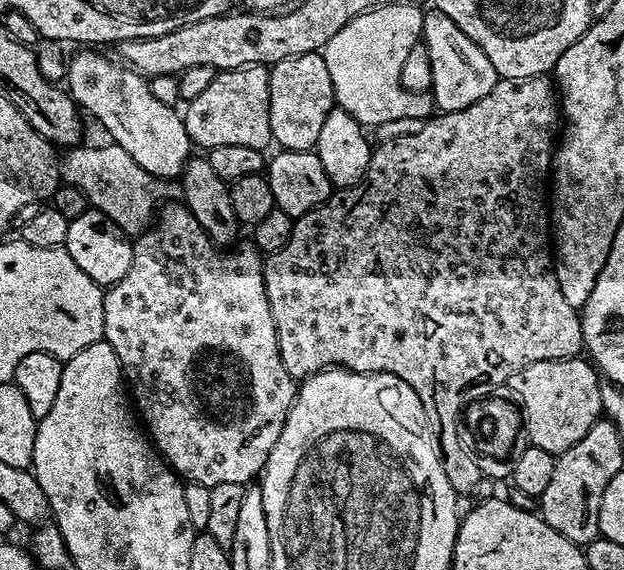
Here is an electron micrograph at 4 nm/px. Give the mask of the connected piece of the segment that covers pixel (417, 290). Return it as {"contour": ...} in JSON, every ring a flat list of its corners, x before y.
{"contour":[[543,75,514,77,513,79,497,78,494,89,490,89,490,93,486,93,486,97,474,101,474,105,466,105,466,109,458,109,457,111,445,111,433,114,431,118,424,122,422,130,418,133,414,133,410,137,394,137,390,141,379,144,373,150,372,160,368,162,368,171,364,175,364,178,359,183,355,183,353,187,342,187,333,190,326,202,320,204,319,207,316,207,310,213,299,216,292,224,290,241,286,241,286,245,282,245,282,249,278,249,274,254,264,259,264,288,266,289,266,297,270,301,270,313,274,317,276,336,278,337,278,349,280,350,282,365,286,369,286,373,290,373,292,378,297,381,303,381,310,375,316,375,319,371,333,367,345,371,354,371,356,374,365,377,371,377,371,375,388,375,387,377,395,377,406,381,406,385,410,385,410,389,414,389,414,393,418,393,418,397,422,401,424,418,428,420,428,426,434,432,436,452,440,454,442,473,446,473,446,481,450,481,450,485,457,493,470,493,482,481,482,475,480,475,480,470,482,470,481,464,473,458,469,448,465,444,465,448,460,444,460,435,456,432,458,416,465,406,464,391,470,390,471,387,488,387,491,383,507,384,513,375,517,375,519,371,526,369,526,365,534,365,538,361,550,361,551,359,574,359,585,350,584,334,580,328,580,315,577,308,571,307,567,303,566,297,562,297,562,289,558,289,558,277,556,276,556,268,554,266,554,247,550,242,550,203,546,198,546,184,550,179,554,158,554,144,557,142,558,128,561,126,561,123,562,115,558,110,558,91,551,78]]}

